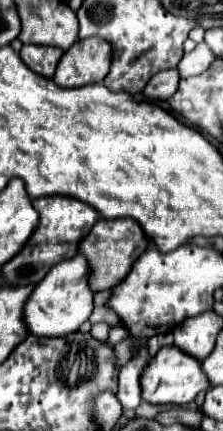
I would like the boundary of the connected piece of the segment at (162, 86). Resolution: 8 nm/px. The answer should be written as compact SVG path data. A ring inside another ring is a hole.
M166 69L166 71L158 71L158 75L154 75L154 79L150 79L150 83L146 83L144 95L154 101L158 101L158 99L166 101L170 95L174 95L176 89L178 89L178 71Z

